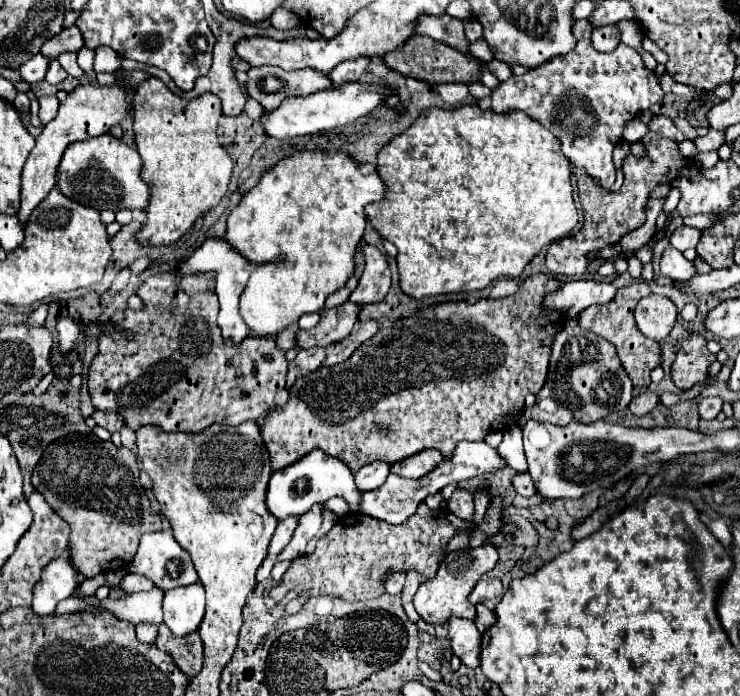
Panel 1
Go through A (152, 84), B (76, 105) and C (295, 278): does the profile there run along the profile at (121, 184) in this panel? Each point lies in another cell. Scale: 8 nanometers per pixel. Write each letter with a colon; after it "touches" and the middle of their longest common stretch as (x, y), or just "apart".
A: touches (143, 178)
B: touches (69, 146)
C: apart

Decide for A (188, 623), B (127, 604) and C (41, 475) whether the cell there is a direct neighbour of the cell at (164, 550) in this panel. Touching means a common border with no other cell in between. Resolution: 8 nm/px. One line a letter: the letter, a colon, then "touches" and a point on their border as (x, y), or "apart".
A: touches (181, 586)
B: touches (160, 588)
C: touches (138, 544)

